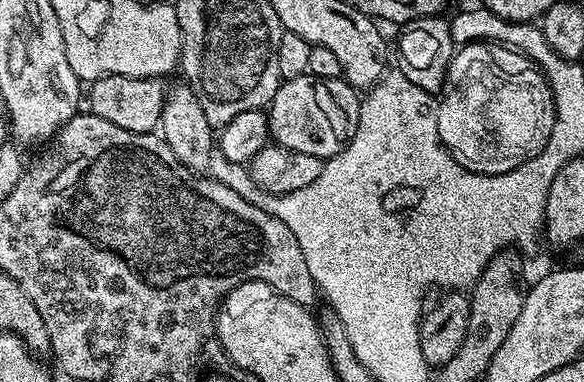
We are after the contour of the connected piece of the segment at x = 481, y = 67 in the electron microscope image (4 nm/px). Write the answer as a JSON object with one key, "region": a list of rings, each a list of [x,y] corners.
{"region":[[[486,40],[468,42],[456,49],[447,69],[446,86],[438,112],[439,135],[443,145],[458,155],[467,169],[476,170],[479,174],[507,174],[517,169],[520,161],[540,154],[557,120],[555,97],[542,70],[519,51]]]}

